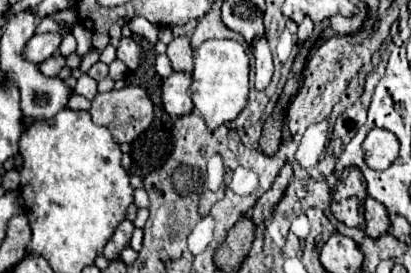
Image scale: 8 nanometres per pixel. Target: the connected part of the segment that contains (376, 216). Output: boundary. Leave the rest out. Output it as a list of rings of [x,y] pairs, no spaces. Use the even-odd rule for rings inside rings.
[[[375,198],[365,200],[365,224],[363,224],[363,228],[371,238],[379,238],[381,234],[389,232],[389,228],[391,228],[391,216],[389,216],[387,208],[381,202],[377,202]]]

